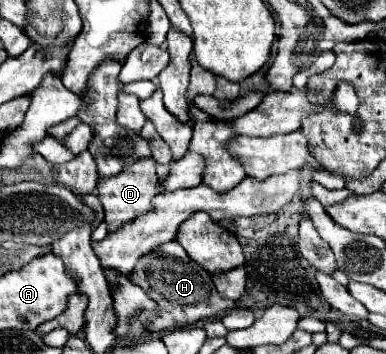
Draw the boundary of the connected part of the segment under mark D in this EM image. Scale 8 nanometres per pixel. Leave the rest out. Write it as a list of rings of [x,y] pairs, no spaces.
[[[140,159],[136,167],[128,167],[128,171],[122,171],[120,175],[106,179],[104,183],[98,183],[98,197],[104,207],[104,221],[108,223],[108,231],[116,233],[122,225],[134,221],[136,217],[154,211],[152,199],[158,195],[158,175],[156,175],[156,161],[154,159]]]

